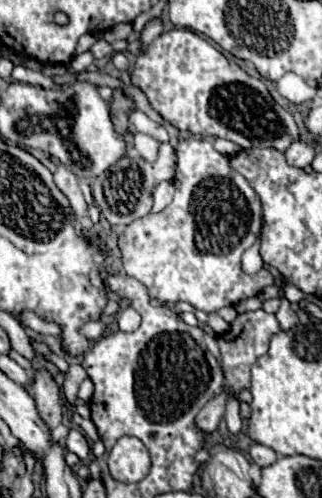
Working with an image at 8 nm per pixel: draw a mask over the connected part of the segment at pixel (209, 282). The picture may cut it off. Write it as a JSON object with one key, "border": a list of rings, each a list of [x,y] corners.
{"border":[[[183,139],[179,141],[177,145],[177,173],[175,173],[175,179],[173,179],[173,185],[175,185],[175,195],[173,195],[173,201],[171,205],[167,205],[161,213],[149,213],[137,221],[133,221],[131,225],[127,225],[123,231],[121,231],[121,237],[119,237],[119,249],[121,249],[121,259],[123,259],[123,267],[127,271],[127,275],[135,277],[137,281],[141,281],[149,293],[151,299],[159,299],[161,303],[179,303],[179,301],[187,301],[191,303],[195,309],[201,309],[205,313],[215,313],[227,305],[237,305],[239,301],[243,299],[249,299],[249,297],[255,297],[259,295],[267,285],[273,285],[273,275],[267,271],[267,269],[261,269],[259,273],[255,275],[247,275],[241,271],[241,253],[245,249],[249,249],[259,231],[261,231],[261,201],[257,197],[257,193],[249,187],[247,179],[243,175],[239,175],[231,165],[229,165],[229,157],[221,155],[215,147],[213,147],[213,141],[211,139]]]}

